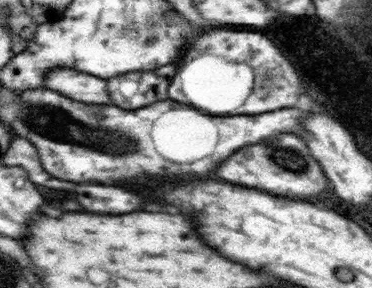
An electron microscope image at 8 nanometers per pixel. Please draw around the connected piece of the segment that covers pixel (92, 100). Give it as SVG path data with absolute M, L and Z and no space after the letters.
M55 67L46 75L46 87L81 103L111 105L107 80L75 69Z

